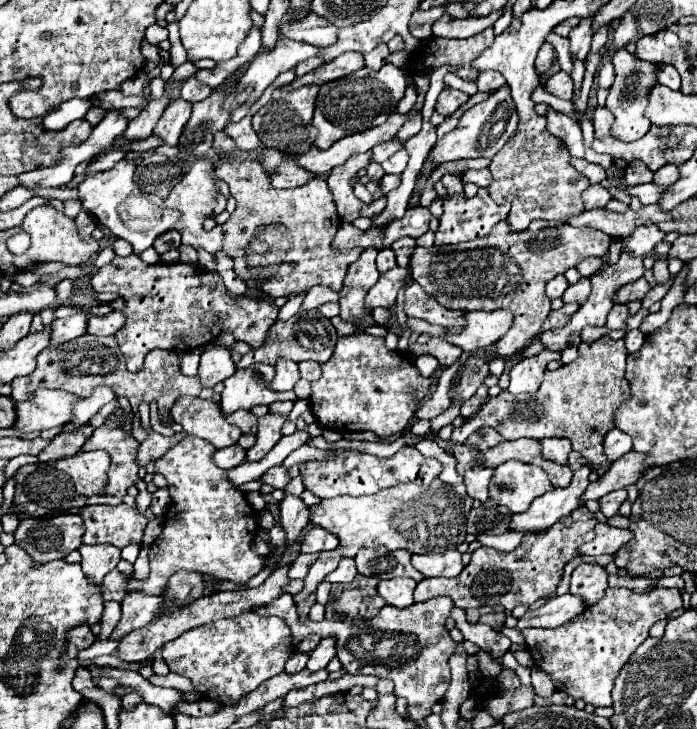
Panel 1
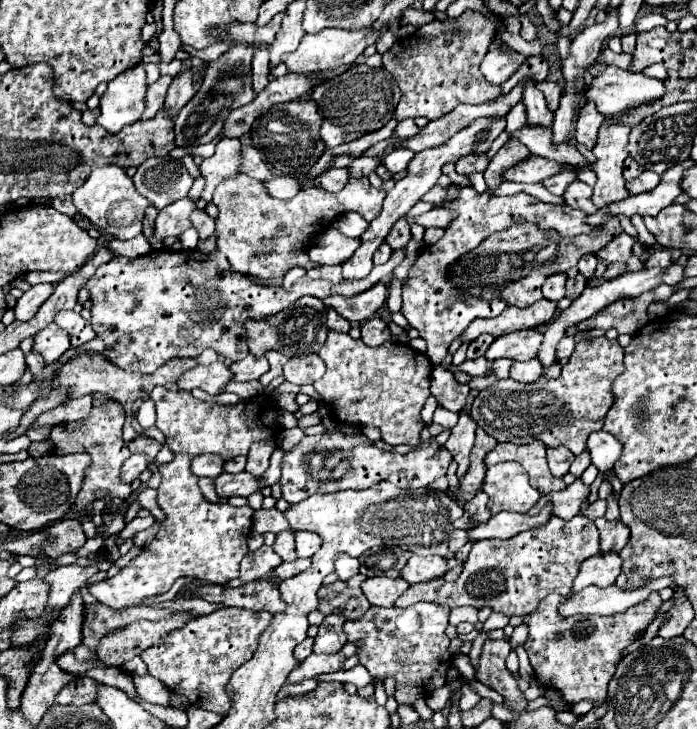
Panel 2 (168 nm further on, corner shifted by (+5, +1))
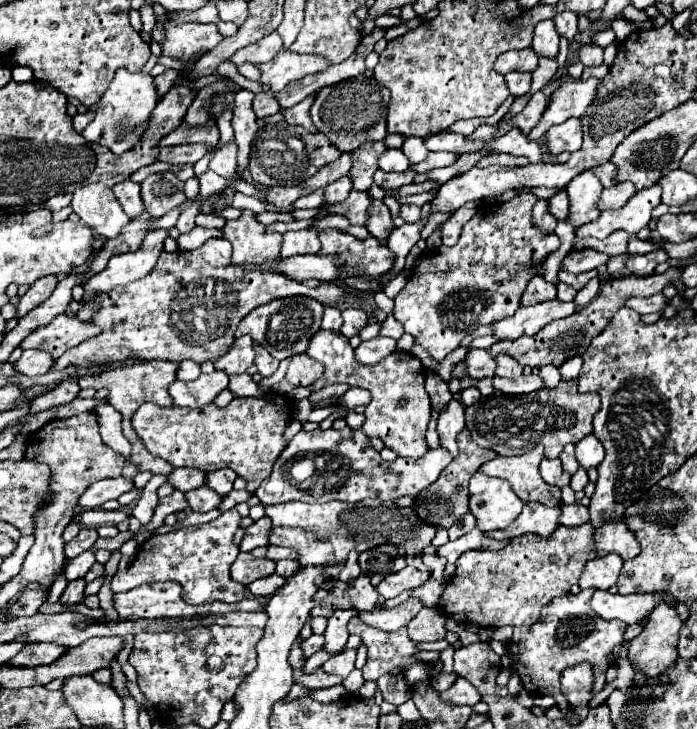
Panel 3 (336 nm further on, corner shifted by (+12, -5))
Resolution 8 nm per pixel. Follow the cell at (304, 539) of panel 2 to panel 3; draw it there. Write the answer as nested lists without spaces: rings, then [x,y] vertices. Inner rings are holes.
[[[268,546],[268,558],[270,560],[284,560],[284,558],[298,558],[298,552],[294,548],[276,548],[276,546]]]

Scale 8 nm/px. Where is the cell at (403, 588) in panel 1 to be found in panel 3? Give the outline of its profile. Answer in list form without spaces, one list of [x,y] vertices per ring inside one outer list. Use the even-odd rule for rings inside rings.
[[[358,576],[348,592],[346,592],[346,598],[352,602],[352,606],[358,610],[358,612],[372,612],[372,610],[378,610],[384,606],[386,598],[378,594],[378,590],[370,584],[370,578],[368,576]]]

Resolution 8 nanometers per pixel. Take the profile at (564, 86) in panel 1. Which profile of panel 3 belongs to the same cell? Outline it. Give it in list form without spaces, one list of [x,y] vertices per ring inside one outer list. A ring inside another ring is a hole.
[[[542,92],[532,94],[530,100],[528,100],[528,104],[526,104],[526,108],[524,108],[518,116],[514,116],[510,122],[506,122],[506,124],[500,126],[498,136],[500,136],[500,134],[506,134],[512,126],[520,126],[520,130],[524,130],[524,134],[528,134],[528,132],[540,122],[540,118],[542,118],[542,114],[546,112],[546,108],[548,108],[546,96],[544,96]]]

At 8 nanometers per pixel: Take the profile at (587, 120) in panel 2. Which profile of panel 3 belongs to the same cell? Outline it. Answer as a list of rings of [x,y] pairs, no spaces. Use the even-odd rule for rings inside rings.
[[[568,118],[566,122],[552,126],[552,130],[544,136],[548,144],[548,152],[560,154],[560,152],[576,152],[582,146],[582,126],[580,118]]]

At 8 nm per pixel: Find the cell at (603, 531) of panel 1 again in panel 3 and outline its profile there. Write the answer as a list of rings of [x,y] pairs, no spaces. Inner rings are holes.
[[[606,522],[604,526],[596,528],[594,544],[596,544],[598,556],[616,552],[622,560],[630,560],[640,552],[640,546],[638,546],[634,534],[626,528],[624,522]]]

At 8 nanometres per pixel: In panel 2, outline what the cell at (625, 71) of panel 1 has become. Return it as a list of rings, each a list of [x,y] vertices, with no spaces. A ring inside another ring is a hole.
[[[607,122],[599,128],[599,140],[593,148],[595,164],[593,172],[597,174],[597,182],[593,186],[593,204],[597,208],[605,208],[611,202],[619,202],[627,198],[625,180],[623,180],[623,160],[627,158],[631,128],[623,122]]]

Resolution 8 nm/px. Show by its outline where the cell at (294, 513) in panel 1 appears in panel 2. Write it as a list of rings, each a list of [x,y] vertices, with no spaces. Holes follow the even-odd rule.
[[[285,530],[281,534],[277,534],[277,542],[273,546],[273,550],[285,560],[285,562],[293,562],[297,560],[297,554],[295,554],[295,538],[293,538],[293,530]]]

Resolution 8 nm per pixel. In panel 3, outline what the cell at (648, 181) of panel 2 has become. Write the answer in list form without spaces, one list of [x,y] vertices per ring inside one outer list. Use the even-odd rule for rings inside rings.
[[[620,182],[618,186],[612,186],[612,188],[604,190],[598,206],[600,206],[600,210],[622,208],[634,194],[636,194],[636,186],[632,182]]]

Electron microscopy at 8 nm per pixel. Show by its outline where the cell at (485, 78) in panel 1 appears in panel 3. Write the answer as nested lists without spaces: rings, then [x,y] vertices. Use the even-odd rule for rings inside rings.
[[[508,50],[496,58],[494,70],[504,76],[508,72],[534,70],[536,64],[538,64],[538,56],[532,50]]]

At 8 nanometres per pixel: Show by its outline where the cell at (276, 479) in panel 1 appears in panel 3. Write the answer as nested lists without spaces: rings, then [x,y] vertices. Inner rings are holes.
[[[200,486],[196,490],[190,490],[186,492],[186,498],[188,498],[188,504],[194,512],[208,512],[212,508],[218,508],[220,502],[224,500],[224,496],[220,496],[218,492],[214,492],[210,486]]]

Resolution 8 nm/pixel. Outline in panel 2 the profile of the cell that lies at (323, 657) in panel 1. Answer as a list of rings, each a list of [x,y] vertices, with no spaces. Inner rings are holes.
[[[325,616],[323,624],[319,626],[319,634],[315,636],[315,654],[333,654],[343,648],[347,642],[347,634],[343,632],[345,616]]]

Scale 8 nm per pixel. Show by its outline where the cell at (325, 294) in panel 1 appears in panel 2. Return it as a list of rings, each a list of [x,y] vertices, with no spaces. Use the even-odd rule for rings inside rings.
[[[379,282],[373,288],[361,292],[353,298],[329,296],[323,302],[327,308],[335,308],[349,322],[365,322],[385,304],[385,298],[387,298],[387,286],[383,282]]]

